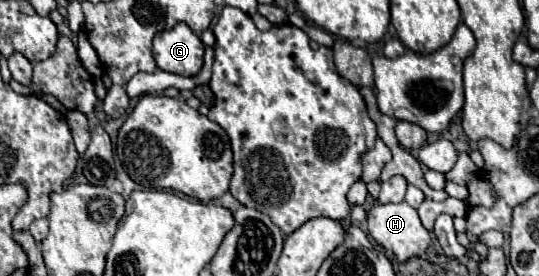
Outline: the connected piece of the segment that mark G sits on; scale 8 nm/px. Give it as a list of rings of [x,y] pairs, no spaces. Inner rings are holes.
[[[177,24],[153,38],[155,62],[167,72],[195,76],[203,66],[203,52],[205,44],[187,24]]]

